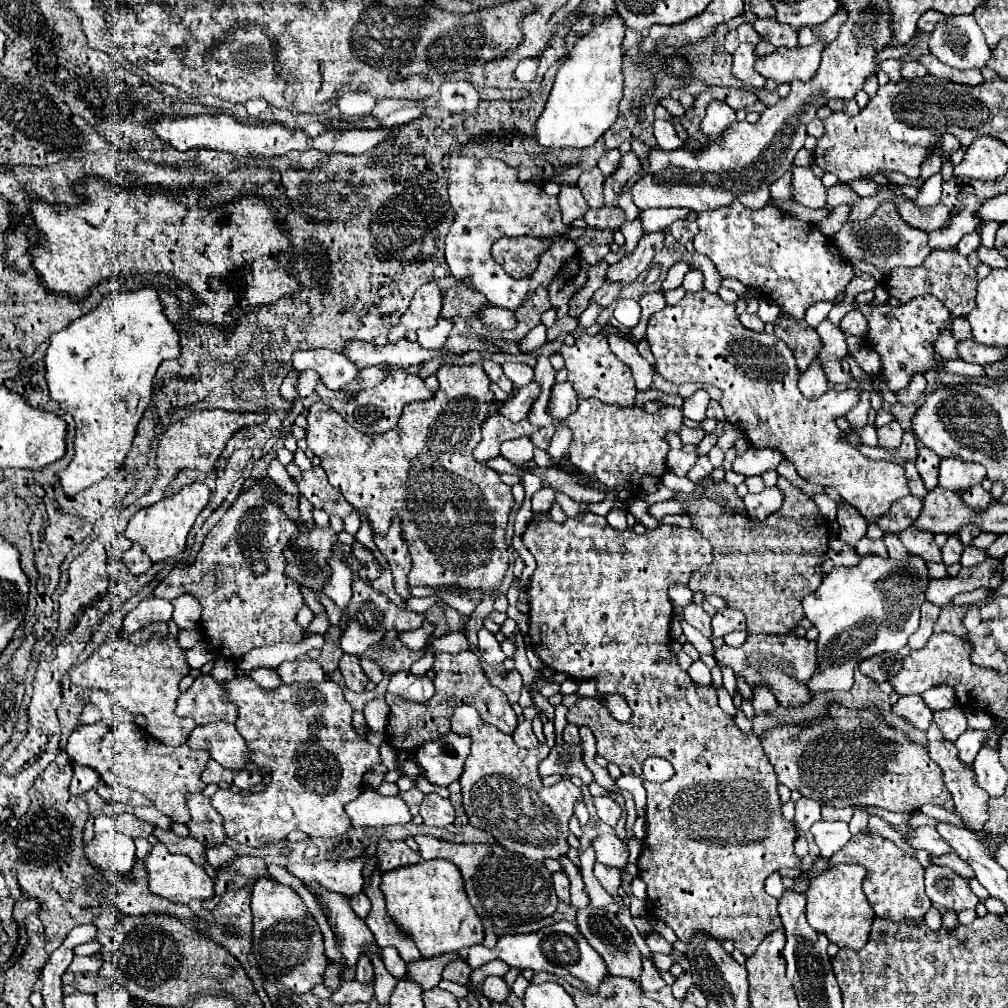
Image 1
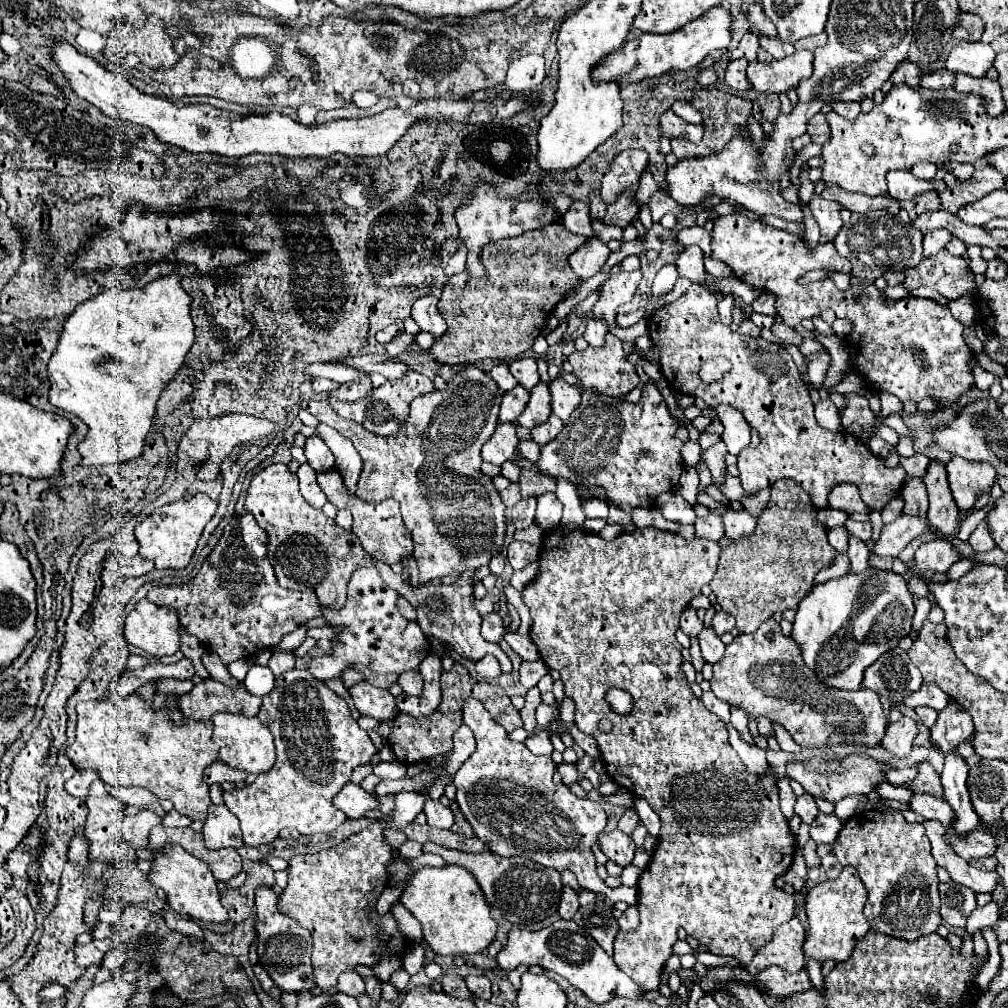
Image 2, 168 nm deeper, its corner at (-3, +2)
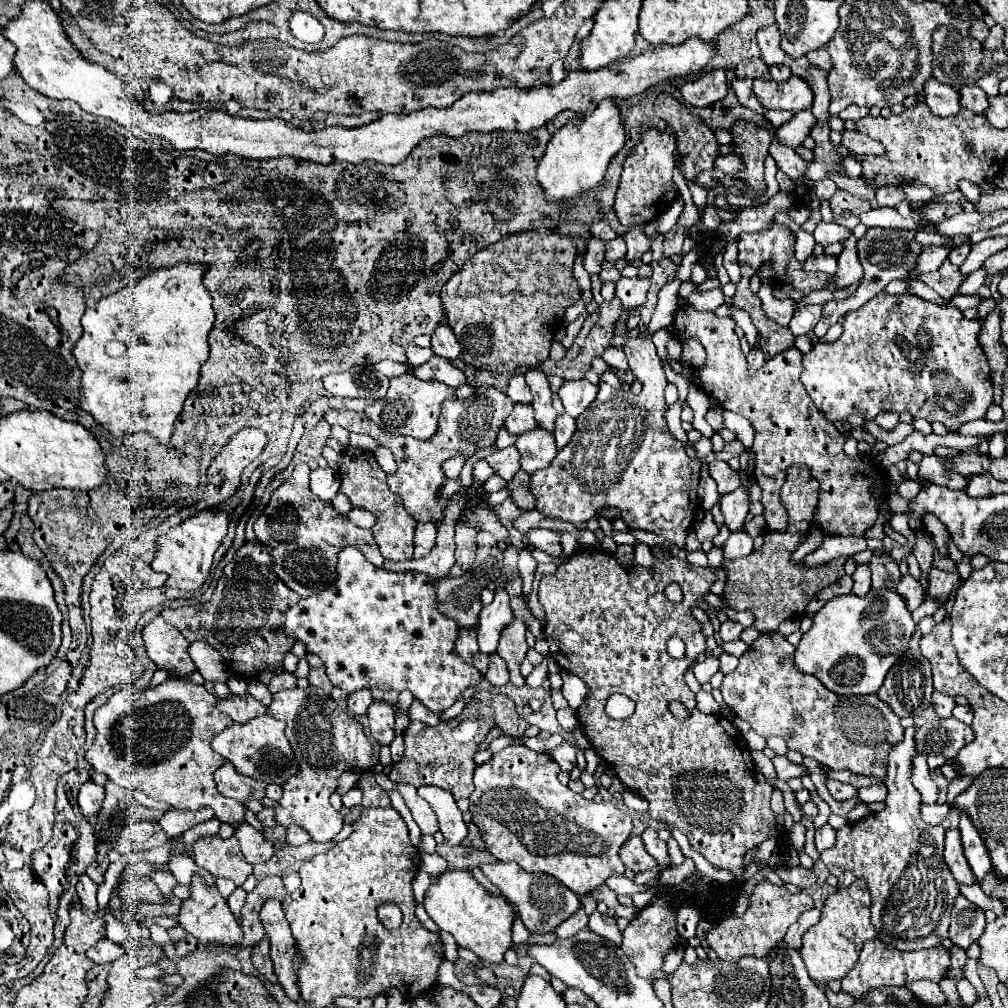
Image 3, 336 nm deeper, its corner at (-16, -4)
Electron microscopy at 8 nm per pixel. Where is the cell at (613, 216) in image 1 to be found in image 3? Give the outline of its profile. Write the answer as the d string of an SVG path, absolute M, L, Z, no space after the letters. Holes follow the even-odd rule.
M616 237L616 239L612 239L612 241L608 241L608 245L606 245L606 261L610 261L610 263L614 263L614 261L618 261L618 259L622 259L626 255L626 245L624 245L624 239L622 237Z

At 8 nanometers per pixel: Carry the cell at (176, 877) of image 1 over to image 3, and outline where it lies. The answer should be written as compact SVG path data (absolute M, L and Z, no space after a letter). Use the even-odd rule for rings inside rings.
M196 873L192 877L192 885L190 885L192 895L182 903L180 907L180 927L186 929L186 933L194 935L200 943L208 945L208 943L220 943L220 945L240 945L242 943L242 929L238 919L232 915L232 911L226 905L226 899L218 893L216 885L214 887L206 887L204 881L200 879L200 875Z

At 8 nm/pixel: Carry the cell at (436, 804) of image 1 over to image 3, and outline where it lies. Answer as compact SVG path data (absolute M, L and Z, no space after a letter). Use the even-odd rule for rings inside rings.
M420 787L417 792L430 803L434 813L438 815L438 823L444 839L450 841L452 845L460 845L468 833L468 827L462 821L462 811L458 809L452 793L438 787Z

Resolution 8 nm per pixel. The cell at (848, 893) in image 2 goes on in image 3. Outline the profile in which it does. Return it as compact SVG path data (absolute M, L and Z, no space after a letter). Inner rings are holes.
M856 881L846 889L834 891L826 899L820 921L802 937L800 955L808 967L812 981L828 983L842 979L856 965L860 949L868 939L876 939L876 929L872 929L870 923L870 893L864 881Z

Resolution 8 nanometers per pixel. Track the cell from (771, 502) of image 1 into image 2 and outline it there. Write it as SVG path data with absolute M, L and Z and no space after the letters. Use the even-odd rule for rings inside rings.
M727 509L723 513L723 523L725 523L725 535L735 541L739 537L745 537L745 535L751 535L757 527L757 521L759 521L759 515L753 515L749 513L747 509Z

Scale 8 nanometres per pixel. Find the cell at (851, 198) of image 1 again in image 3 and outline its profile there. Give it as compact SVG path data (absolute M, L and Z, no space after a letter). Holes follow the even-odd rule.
M876 207L870 209L860 217L866 227L882 227L882 229L904 229L904 231L918 231L918 225L912 217L902 217L892 207Z

